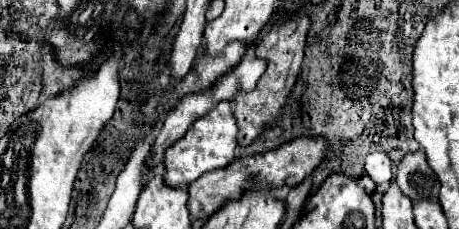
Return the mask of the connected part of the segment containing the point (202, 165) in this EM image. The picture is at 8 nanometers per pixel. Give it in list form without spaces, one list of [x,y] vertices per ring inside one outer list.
[[[221,101],[207,115],[199,117],[193,123],[185,133],[185,137],[177,141],[177,145],[171,145],[165,151],[165,183],[171,187],[189,185],[203,173],[229,165],[235,159],[235,149],[237,149],[237,125],[231,101]]]

